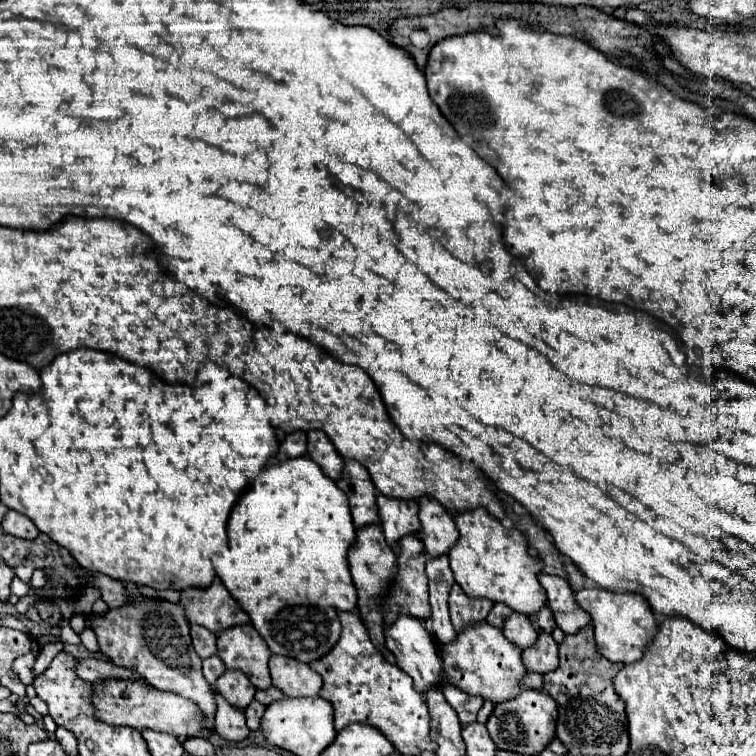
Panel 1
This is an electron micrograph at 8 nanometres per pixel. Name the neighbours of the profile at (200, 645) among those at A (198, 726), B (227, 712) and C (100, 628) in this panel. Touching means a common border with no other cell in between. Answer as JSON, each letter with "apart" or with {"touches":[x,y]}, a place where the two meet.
{"A":"apart","B":"apart","C":{"touches":[192,643]}}

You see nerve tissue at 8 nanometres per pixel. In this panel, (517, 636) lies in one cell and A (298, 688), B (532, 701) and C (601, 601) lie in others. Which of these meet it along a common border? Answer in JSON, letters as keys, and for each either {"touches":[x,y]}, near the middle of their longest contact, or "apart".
{"A":"apart","B":"apart","C":"apart"}

